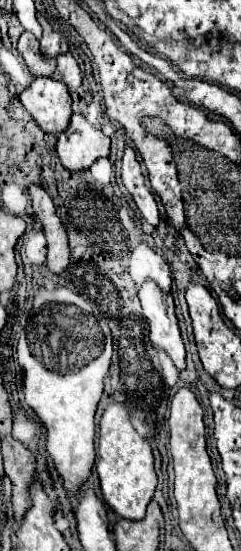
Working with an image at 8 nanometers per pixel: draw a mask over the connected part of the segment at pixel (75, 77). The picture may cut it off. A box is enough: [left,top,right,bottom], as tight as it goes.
[53,52,81,90]

